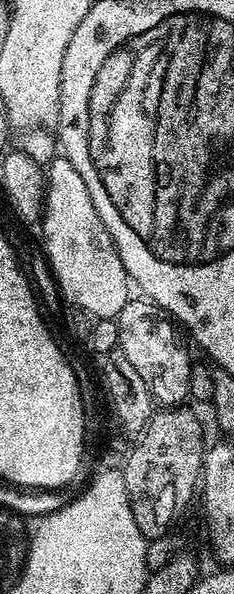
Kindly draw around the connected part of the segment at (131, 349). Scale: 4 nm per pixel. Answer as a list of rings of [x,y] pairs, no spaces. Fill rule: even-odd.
[[[130,298],[115,317],[119,338],[117,348],[135,366],[154,401],[161,406],[181,406],[190,399],[188,382],[193,364],[181,341],[178,325],[148,298]]]

